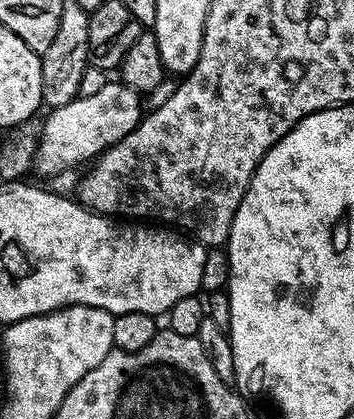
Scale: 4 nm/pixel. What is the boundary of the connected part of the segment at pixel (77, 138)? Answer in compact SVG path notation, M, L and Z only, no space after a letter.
M110 82L103 86L103 90L98 90L91 94L91 98L77 96L67 106L59 106L48 113L49 117L44 117L41 126L41 141L37 143L37 156L33 159L33 168L44 178L50 178L61 171L78 169L79 164L92 162L101 153L106 152L111 146L115 146L131 130L135 130L140 124L143 115L143 96L133 88L128 88L126 84L120 82Z

